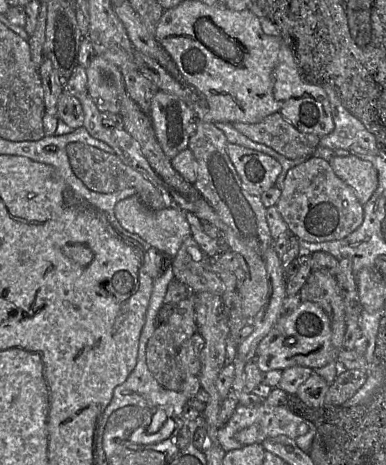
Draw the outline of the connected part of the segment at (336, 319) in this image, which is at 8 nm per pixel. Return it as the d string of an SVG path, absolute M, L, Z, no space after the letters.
M312 271L299 296L301 302L309 301L320 305L330 320L332 345L338 350L344 348L346 315L336 277L327 272Z

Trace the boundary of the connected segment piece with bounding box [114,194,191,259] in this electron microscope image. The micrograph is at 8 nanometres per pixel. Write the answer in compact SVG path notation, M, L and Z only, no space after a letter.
M136 194L116 203L114 214L122 227L139 237L147 244L147 248L156 248L171 259L176 256L183 241L191 234L185 212L172 207L161 210L148 209Z

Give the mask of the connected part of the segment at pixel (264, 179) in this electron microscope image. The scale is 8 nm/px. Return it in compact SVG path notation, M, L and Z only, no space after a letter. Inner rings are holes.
M227 143L226 150L248 193L260 196L275 186L282 170L276 159L233 143Z

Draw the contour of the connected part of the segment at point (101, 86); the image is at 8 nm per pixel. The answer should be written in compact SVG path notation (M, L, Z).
M96 55L86 68L88 95L101 112L119 114L120 103L127 92L121 70L112 62Z

